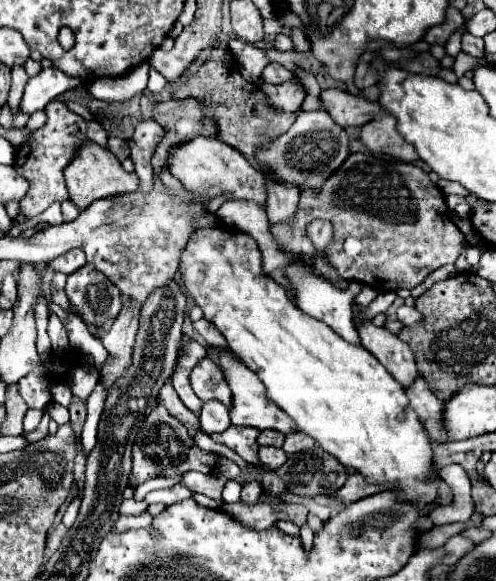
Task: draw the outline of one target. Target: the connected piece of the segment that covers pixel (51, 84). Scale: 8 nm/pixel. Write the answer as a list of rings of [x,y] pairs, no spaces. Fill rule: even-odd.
[[[51,67],[43,69],[39,75],[31,77],[25,87],[25,95],[19,107],[19,112],[32,115],[39,109],[45,109],[49,101],[59,97],[65,91],[77,89],[83,81],[79,77],[67,77],[63,71]]]

